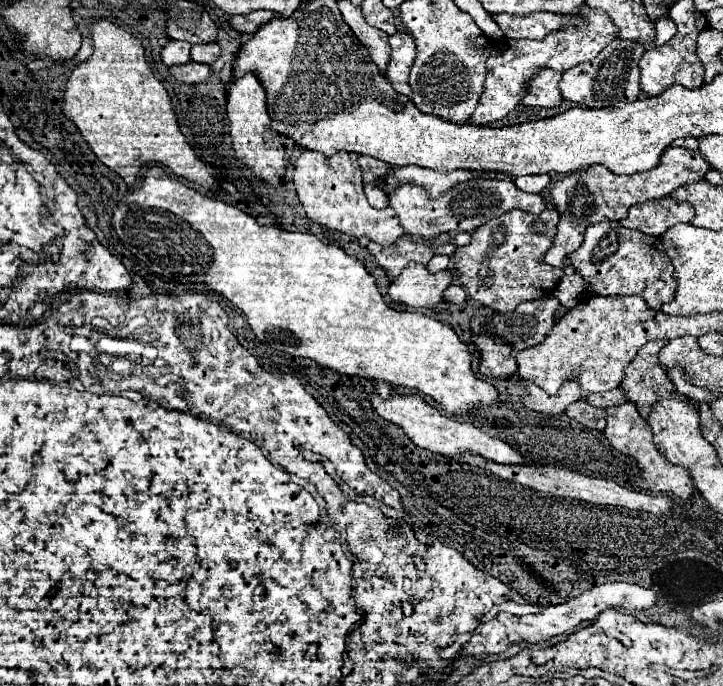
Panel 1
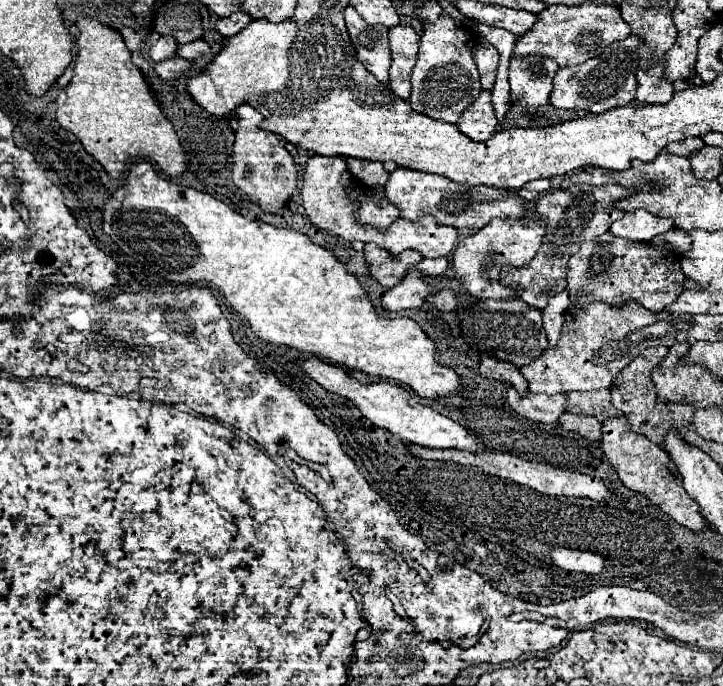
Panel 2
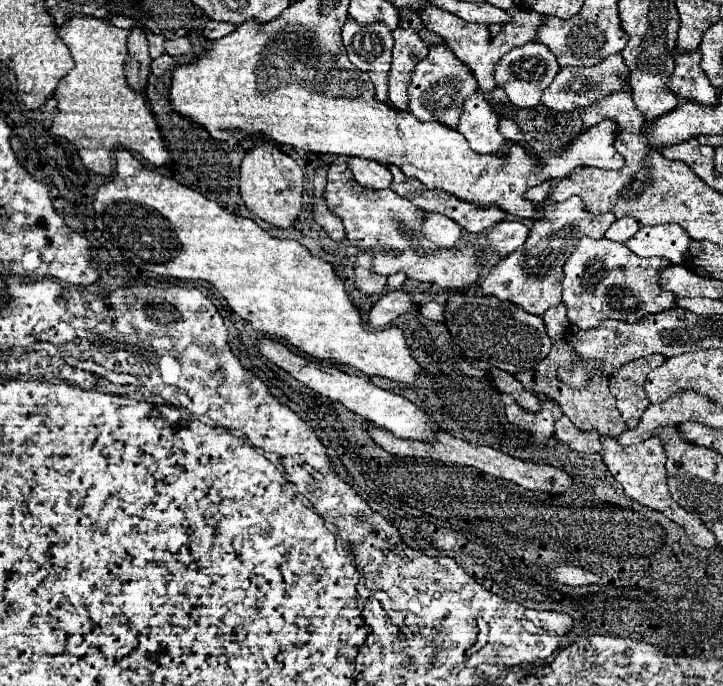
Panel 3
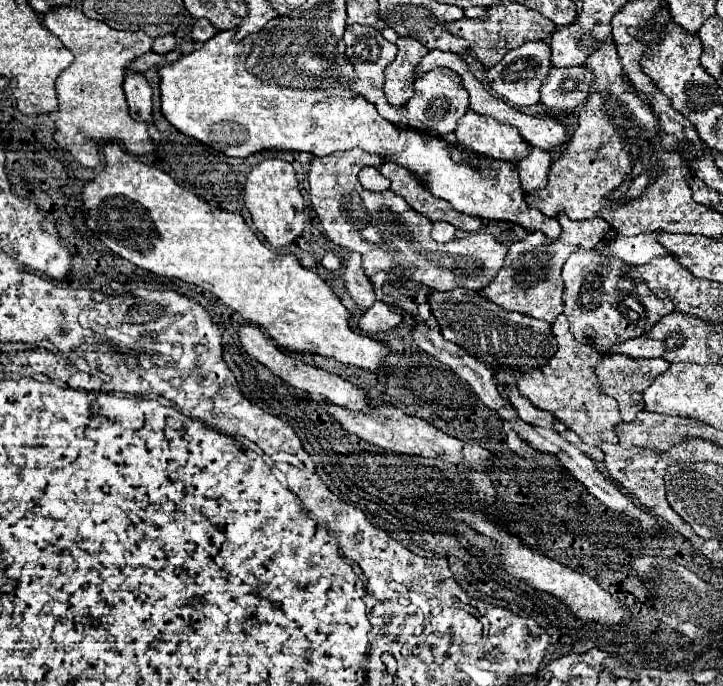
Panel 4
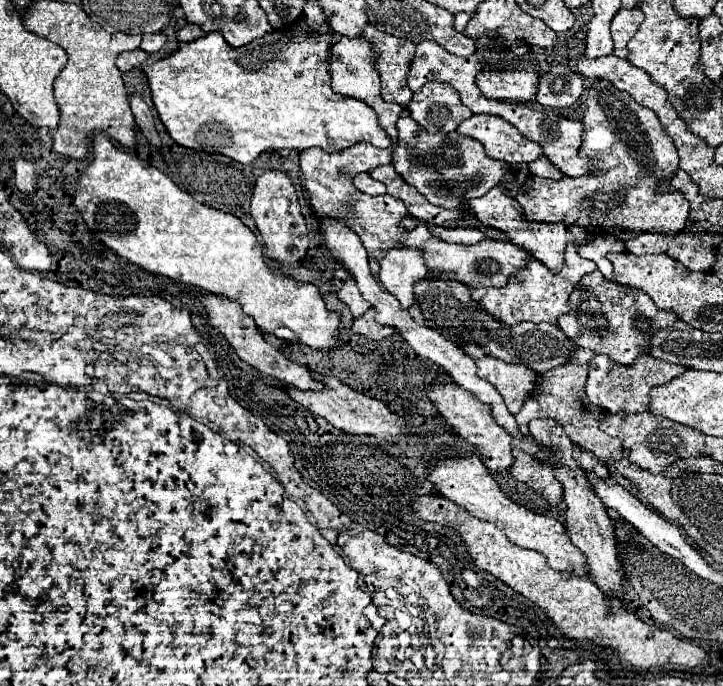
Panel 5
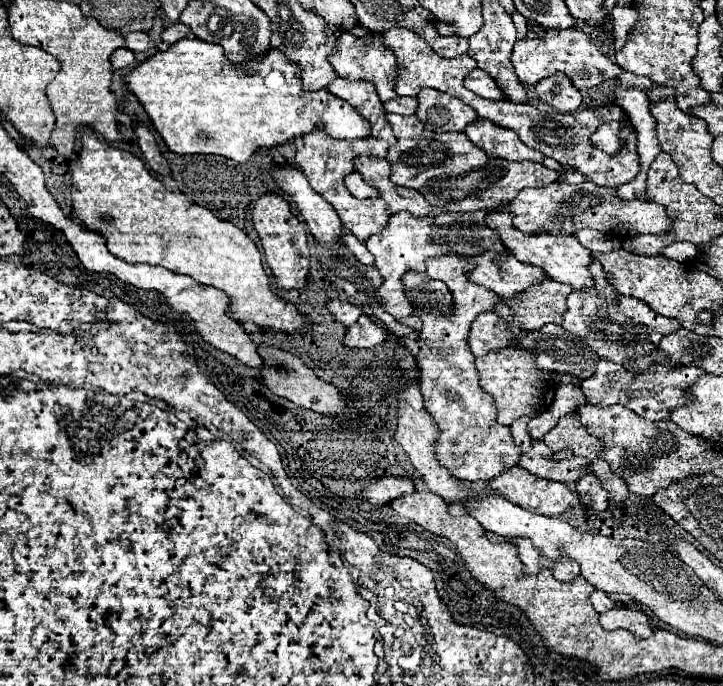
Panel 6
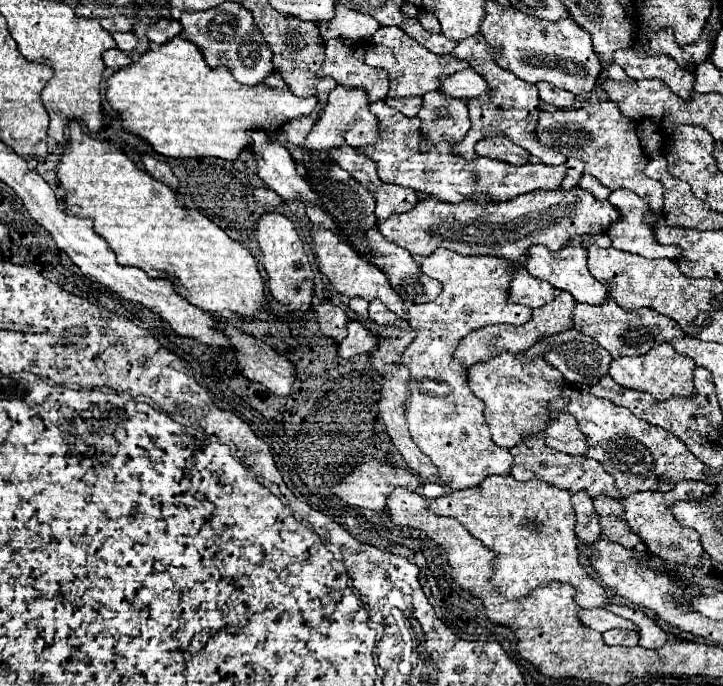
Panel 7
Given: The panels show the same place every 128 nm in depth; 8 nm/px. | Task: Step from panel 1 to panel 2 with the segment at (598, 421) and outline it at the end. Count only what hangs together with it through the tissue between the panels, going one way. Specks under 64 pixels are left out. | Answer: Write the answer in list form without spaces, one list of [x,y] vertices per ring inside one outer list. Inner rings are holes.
[[[564,412],[560,418],[558,418],[560,426],[568,432],[574,432],[574,434],[580,434],[582,438],[590,440],[590,442],[596,442],[600,440],[600,422],[594,418],[594,416],[574,416],[574,414],[568,414]]]

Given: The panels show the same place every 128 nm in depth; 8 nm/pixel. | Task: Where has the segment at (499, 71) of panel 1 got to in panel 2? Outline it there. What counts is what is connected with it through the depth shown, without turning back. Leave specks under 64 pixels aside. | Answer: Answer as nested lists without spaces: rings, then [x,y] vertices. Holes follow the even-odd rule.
[[[584,2],[576,8],[566,6],[548,6],[544,12],[536,16],[536,24],[532,26],[532,32],[526,32],[514,46],[516,58],[528,56],[528,54],[540,54],[554,58],[562,68],[564,66],[576,66],[584,64],[590,58],[600,56],[604,48],[612,42],[624,40],[632,34],[632,28],[622,20],[620,10],[614,4],[596,4],[596,2]],[[482,90],[480,96],[462,112],[456,126],[470,140],[486,142],[490,136],[494,136],[498,132],[498,130],[494,130],[496,124],[498,124],[498,120],[496,120],[492,102],[490,102],[490,92]]]

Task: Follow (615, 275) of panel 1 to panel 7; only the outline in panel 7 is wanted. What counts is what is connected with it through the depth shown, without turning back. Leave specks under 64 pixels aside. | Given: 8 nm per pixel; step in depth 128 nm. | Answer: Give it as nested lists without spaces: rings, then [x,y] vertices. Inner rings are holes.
[[[608,300],[602,306],[576,304],[574,308],[574,328],[586,336],[592,336],[602,348],[606,348],[614,358],[622,356],[640,356],[646,354],[652,346],[660,342],[670,342],[684,336],[682,328],[668,316],[662,316],[650,308],[624,310],[614,300]]]

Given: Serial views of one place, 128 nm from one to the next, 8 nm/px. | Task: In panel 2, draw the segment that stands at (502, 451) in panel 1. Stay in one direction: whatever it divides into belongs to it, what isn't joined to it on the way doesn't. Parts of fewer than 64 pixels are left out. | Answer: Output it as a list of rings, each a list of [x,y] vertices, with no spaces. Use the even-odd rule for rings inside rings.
[[[304,356],[300,358],[302,370],[314,380],[318,382],[324,390],[338,394],[342,398],[348,398],[350,402],[354,402],[358,406],[358,410],[378,428],[388,430],[390,434],[402,438],[404,442],[412,442],[412,444],[420,444],[420,446],[428,446],[428,448],[460,448],[460,450],[468,450],[468,452],[482,452],[482,444],[476,440],[476,436],[472,436],[470,432],[466,432],[460,424],[456,424],[454,420],[438,414],[436,410],[422,406],[420,402],[416,402],[404,388],[390,384],[386,380],[382,382],[368,382],[362,384],[356,378],[350,378],[342,368],[332,366],[316,356]]]

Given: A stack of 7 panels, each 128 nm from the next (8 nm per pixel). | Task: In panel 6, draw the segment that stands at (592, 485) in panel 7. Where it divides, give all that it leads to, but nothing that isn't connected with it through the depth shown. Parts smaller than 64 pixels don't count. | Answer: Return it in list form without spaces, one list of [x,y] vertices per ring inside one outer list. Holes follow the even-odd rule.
[[[532,440],[530,452],[522,454],[520,458],[520,468],[526,468],[538,478],[564,484],[576,484],[582,476],[592,474],[588,460],[580,460],[576,456],[568,460],[552,460],[550,448],[542,440]]]

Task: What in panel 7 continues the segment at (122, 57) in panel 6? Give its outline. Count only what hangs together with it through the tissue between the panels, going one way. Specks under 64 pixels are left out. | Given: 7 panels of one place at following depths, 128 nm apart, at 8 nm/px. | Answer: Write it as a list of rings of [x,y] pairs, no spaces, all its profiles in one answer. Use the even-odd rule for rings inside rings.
[[[112,48],[112,50],[104,52],[102,60],[104,60],[104,64],[106,64],[108,68],[112,68],[112,70],[120,70],[120,68],[124,68],[124,66],[128,66],[128,64],[132,62],[132,60],[130,60],[124,52],[120,52],[118,48]]]

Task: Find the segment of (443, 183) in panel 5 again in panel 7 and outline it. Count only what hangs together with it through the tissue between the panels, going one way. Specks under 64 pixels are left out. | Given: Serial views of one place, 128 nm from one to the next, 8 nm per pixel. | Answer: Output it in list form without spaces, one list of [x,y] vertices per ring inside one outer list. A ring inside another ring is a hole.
[[[384,100],[372,102],[370,112],[376,114],[378,118],[380,140],[372,146],[356,148],[356,152],[376,162],[378,176],[386,184],[408,186],[420,194],[438,196],[440,200],[450,204],[458,204],[460,200],[466,200],[472,196],[480,204],[484,204],[484,196],[490,196],[494,202],[500,202],[500,200],[510,200],[514,196],[520,196],[532,190],[558,190],[566,176],[564,166],[544,166],[544,164],[512,166],[512,164],[490,160],[490,158],[466,160],[466,158],[450,154],[450,148],[454,144],[446,144],[446,142],[436,144],[430,152],[420,152],[418,150],[420,120],[418,118],[406,118],[404,114],[390,108]]]

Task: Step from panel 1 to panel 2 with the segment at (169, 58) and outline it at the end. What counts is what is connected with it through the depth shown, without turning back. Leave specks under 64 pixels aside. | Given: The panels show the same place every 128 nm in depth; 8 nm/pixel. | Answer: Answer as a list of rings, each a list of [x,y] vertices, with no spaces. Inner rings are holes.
[[[160,36],[158,40],[154,40],[152,60],[160,62],[160,60],[172,58],[172,56],[176,56],[176,48],[178,48],[178,42],[172,40],[172,36]]]

